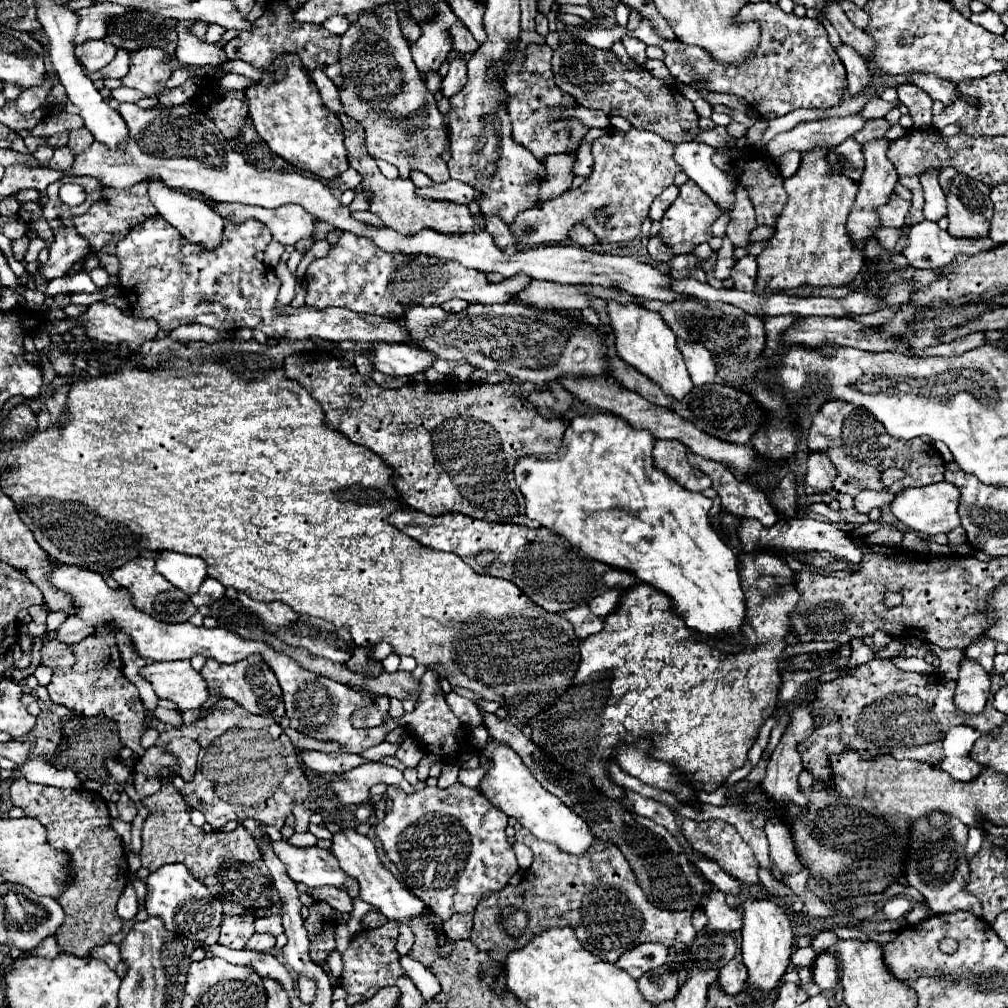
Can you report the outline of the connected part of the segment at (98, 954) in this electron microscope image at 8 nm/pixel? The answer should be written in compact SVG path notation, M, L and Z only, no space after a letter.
M106 943L100 947L94 947L92 951L94 959L102 959L110 969L116 969L116 965L120 963L120 953L118 953L118 945L114 943Z

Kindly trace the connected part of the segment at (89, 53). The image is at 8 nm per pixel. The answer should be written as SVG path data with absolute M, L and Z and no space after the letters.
M86 41L78 47L78 59L88 71L100 71L108 65L108 55L114 55L116 47L106 41Z

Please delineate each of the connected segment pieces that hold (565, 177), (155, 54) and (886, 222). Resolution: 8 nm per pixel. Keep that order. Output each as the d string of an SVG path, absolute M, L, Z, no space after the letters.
M550 155L544 159L544 167L546 167L546 179L542 181L540 187L540 195L538 201L546 201L546 199L554 199L558 195L562 195L562 191L570 189L572 185L572 163L574 163L574 155Z
M154 47L132 53L130 73L122 79L122 85L138 89L144 93L144 97L150 99L158 99L160 95L168 93L170 89L164 83L172 77L172 69L162 59L164 51Z
M896 197L896 199L888 201L886 205L878 207L878 217L880 217L882 227L896 227L896 229L900 229L904 225L904 219L908 215L910 205L912 205L912 201Z

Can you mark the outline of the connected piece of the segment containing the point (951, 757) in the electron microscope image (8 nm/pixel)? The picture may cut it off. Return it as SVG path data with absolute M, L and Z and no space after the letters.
M950 727L942 739L944 759L938 763L938 767L956 781L972 781L978 775L978 771L982 771L982 765L970 757L976 739L978 731L974 727Z

